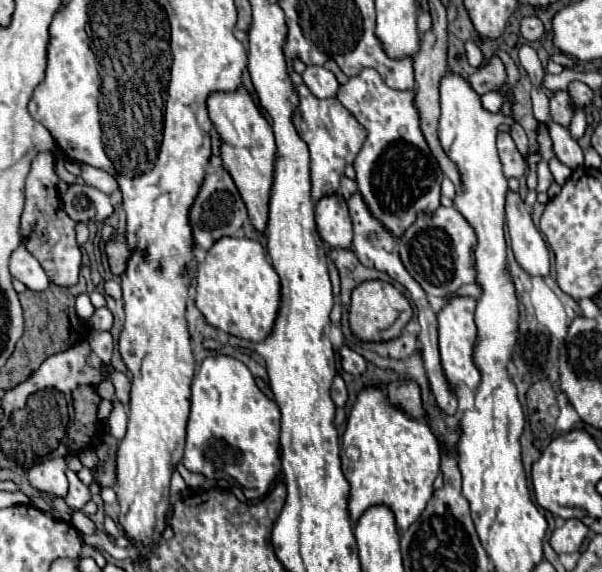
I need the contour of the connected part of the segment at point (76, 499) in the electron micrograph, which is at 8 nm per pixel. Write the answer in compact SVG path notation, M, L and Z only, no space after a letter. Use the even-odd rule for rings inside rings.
M73 470L67 472L69 478L69 492L65 496L65 502L73 508L73 510L81 510L89 500L91 500L91 492L89 488L77 478L77 474Z

